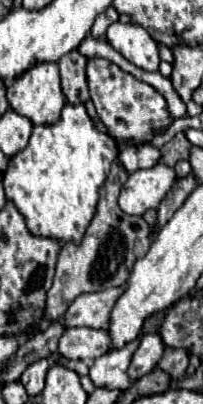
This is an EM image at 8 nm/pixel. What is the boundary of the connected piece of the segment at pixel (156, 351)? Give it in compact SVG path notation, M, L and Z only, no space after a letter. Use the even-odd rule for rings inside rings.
M145 333L139 341L137 351L131 357L131 363L129 363L129 369L127 369L129 379L137 381L143 375L147 375L151 369L155 369L163 351L165 351L165 347L163 347L161 337L157 333Z

